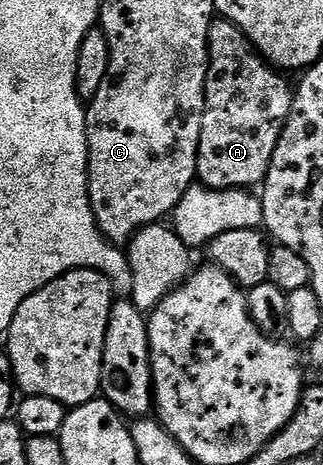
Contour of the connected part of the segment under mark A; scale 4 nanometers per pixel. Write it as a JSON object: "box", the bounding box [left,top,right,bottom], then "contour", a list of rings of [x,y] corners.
{"box":[195,17,295,191],"contour":[[[222,17],[211,20],[209,65],[205,81],[205,113],[195,173],[198,182],[215,191],[255,189],[266,179],[274,149],[295,103],[293,83],[260,55],[237,25]]]}

